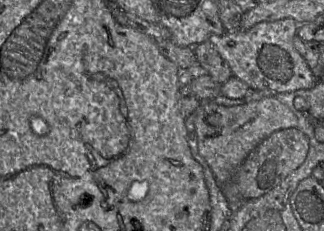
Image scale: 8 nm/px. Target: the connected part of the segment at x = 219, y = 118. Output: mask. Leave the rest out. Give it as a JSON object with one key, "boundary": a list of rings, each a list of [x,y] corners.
{"boundary":[[[275,97],[229,107],[217,105],[211,100],[201,100],[200,106],[190,116],[194,121],[198,152],[211,168],[217,185],[226,197],[230,215],[247,201],[240,197],[233,181],[233,176],[246,157],[274,132],[298,126],[297,117]]]}

